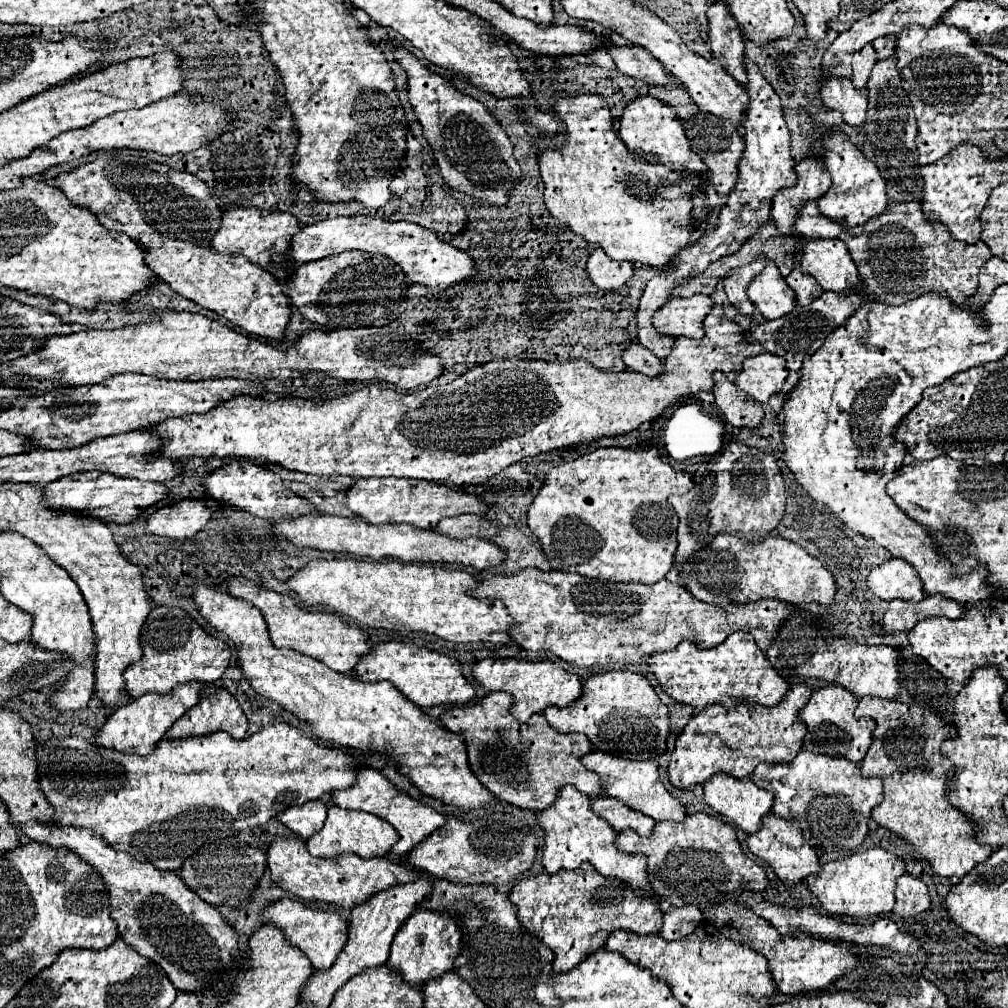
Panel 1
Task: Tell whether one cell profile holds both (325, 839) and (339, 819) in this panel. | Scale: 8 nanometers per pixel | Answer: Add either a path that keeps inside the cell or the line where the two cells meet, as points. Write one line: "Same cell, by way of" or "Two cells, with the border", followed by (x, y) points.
Same cell, by way of (333, 829)

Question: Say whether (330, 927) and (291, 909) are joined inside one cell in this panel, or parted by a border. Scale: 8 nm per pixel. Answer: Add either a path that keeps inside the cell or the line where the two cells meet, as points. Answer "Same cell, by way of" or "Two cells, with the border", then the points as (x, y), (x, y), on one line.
Same cell, by way of (328, 930)

